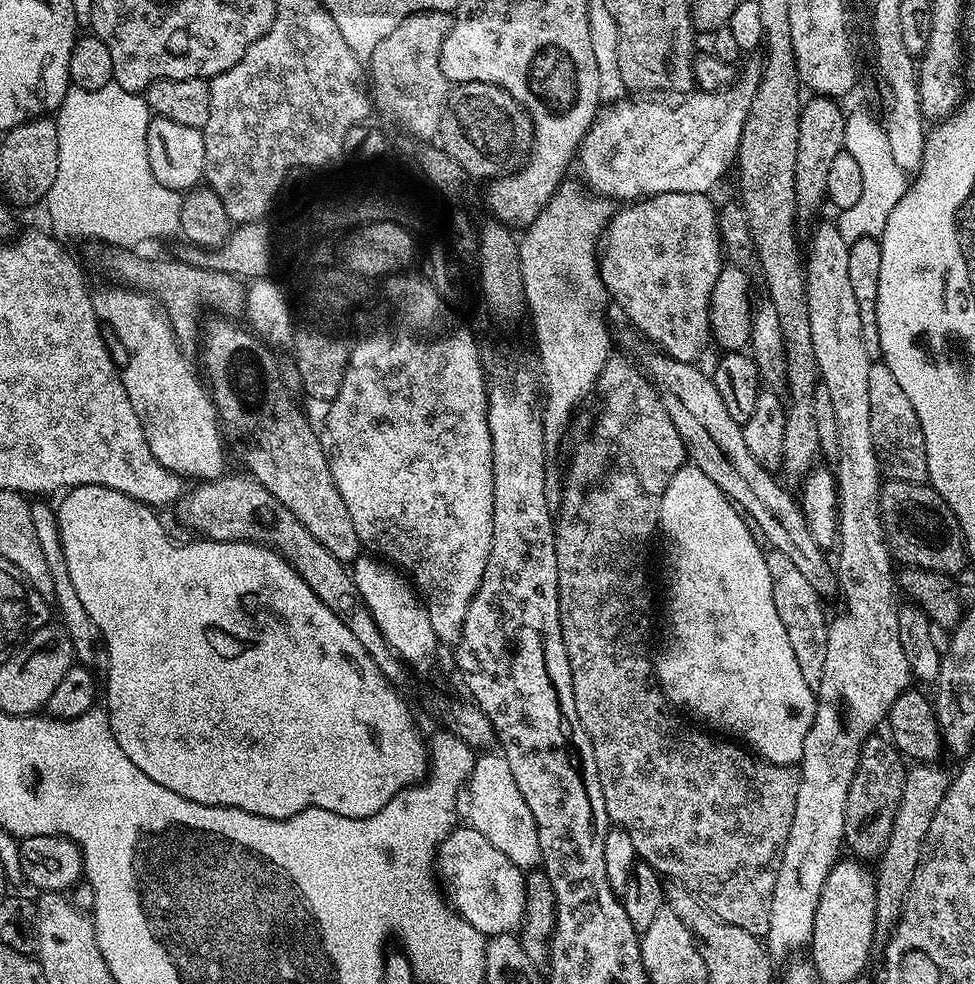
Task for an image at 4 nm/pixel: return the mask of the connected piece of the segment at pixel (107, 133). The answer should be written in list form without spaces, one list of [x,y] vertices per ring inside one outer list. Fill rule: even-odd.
[[[115,81],[100,90],[69,87],[54,116],[58,126],[58,169],[44,199],[55,238],[69,242],[74,238],[98,237],[105,245],[130,250],[148,240],[179,233],[183,197],[158,182],[150,167],[146,130],[151,117],[147,99],[139,93],[123,90]]]

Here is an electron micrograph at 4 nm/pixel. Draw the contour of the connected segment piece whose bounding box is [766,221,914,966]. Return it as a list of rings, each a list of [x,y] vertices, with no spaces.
[[[831,221],[824,222],[822,224],[817,223],[814,227],[815,230],[810,238],[810,244],[806,246],[806,261],[805,261],[805,284],[807,286],[807,304],[808,304],[808,317],[810,318],[811,328],[811,341],[814,343],[814,354],[817,365],[817,371],[819,372],[821,381],[827,390],[830,391],[830,398],[833,399],[834,414],[838,420],[838,432],[839,432],[839,461],[834,466],[834,475],[837,483],[837,508],[839,510],[839,530],[838,530],[838,549],[840,552],[838,558],[836,557],[836,569],[837,569],[837,587],[840,593],[840,598],[844,600],[844,610],[835,618],[835,616],[829,621],[827,640],[826,640],[826,655],[825,663],[822,669],[822,678],[820,684],[814,689],[816,694],[816,713],[814,714],[814,722],[810,726],[810,730],[806,734],[806,742],[802,746],[802,758],[798,765],[798,775],[800,777],[800,785],[798,786],[798,802],[794,802],[794,822],[790,822],[790,834],[788,835],[788,841],[784,844],[783,849],[778,857],[778,867],[776,869],[776,881],[774,882],[774,894],[772,895],[772,901],[770,902],[770,926],[768,927],[768,934],[766,937],[766,947],[768,949],[768,957],[772,959],[773,965],[780,966],[785,962],[793,959],[797,955],[796,952],[800,947],[807,945],[812,939],[812,931],[814,930],[814,914],[818,910],[818,898],[822,898],[822,886],[826,886],[826,878],[830,874],[830,870],[836,864],[836,861],[841,859],[842,845],[844,844],[844,823],[846,822],[846,798],[850,794],[850,782],[854,778],[854,770],[858,766],[858,758],[860,757],[860,751],[869,736],[873,735],[874,730],[879,724],[885,723],[888,712],[892,708],[894,703],[903,692],[909,691],[910,684],[908,682],[913,681],[913,675],[908,670],[908,663],[906,662],[906,650],[902,650],[902,642],[898,638],[898,618],[900,617],[900,594],[898,591],[898,576],[896,569],[896,562],[892,552],[889,550],[888,540],[885,538],[885,530],[881,524],[880,518],[880,496],[881,486],[883,484],[883,473],[880,470],[880,463],[877,460],[877,452],[874,450],[873,434],[870,427],[870,390],[869,390],[869,366],[872,361],[869,355],[866,354],[866,348],[862,341],[862,324],[859,317],[858,302],[854,295],[854,290],[851,287],[850,281],[850,260],[849,260],[849,245],[842,238],[842,234],[837,230],[835,223]]]

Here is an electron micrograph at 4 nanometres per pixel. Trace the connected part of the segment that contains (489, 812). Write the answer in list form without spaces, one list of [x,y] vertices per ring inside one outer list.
[[[498,752],[481,753],[466,784],[471,827],[474,827],[492,846],[502,851],[521,870],[534,870],[541,865],[541,846],[538,844],[537,823],[526,800],[514,781],[510,764]]]

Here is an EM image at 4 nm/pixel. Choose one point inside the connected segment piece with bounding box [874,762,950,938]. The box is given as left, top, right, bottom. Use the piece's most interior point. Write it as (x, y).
(925, 784)

